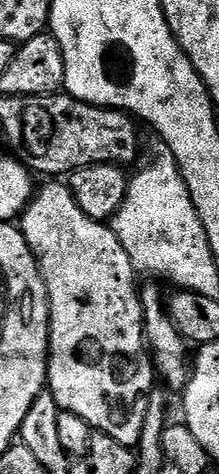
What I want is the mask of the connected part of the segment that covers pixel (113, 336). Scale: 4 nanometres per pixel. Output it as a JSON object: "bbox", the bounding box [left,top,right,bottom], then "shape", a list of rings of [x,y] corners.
{"bbox":[18,180,158,448],"shape":[[[52,180],[49,182],[52,182],[49,186],[44,186],[41,190],[39,187],[33,193],[31,202],[28,203],[28,207],[24,209],[24,213],[18,219],[18,228],[24,233],[26,244],[32,249],[36,263],[40,265],[40,275],[46,284],[46,292],[48,293],[48,380],[46,390],[47,393],[54,396],[54,400],[61,410],[74,412],[74,416],[82,416],[82,420],[86,420],[86,424],[92,427],[95,433],[110,436],[114,440],[118,440],[118,444],[123,446],[136,448],[139,447],[142,436],[142,420],[146,420],[148,396],[152,393],[154,383],[158,378],[152,355],[144,337],[144,303],[138,286],[136,290],[138,275],[130,264],[130,256],[126,256],[126,248],[122,248],[118,236],[114,236],[111,225],[96,222],[90,216],[86,216],[86,212],[82,212],[82,208],[78,208],[72,191],[63,181]]]}

